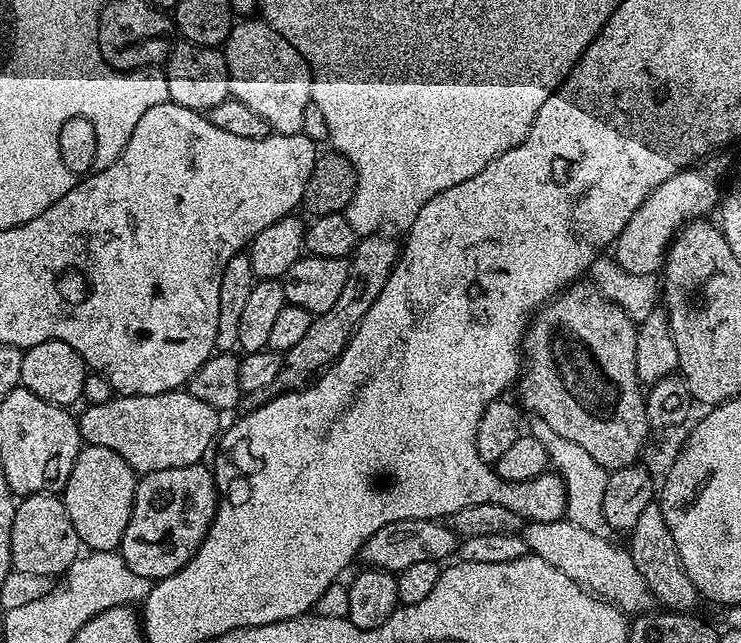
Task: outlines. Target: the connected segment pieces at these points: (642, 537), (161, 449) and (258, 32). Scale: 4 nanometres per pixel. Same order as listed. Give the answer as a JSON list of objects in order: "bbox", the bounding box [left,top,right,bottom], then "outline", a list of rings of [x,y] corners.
[{"bbox":[630,502,698,613],"outline":[[[653,502],[642,510],[638,522],[630,529],[630,551],[634,558],[634,566],[642,574],[646,586],[651,590],[653,597],[665,604],[665,609],[673,613],[691,613],[698,601],[698,593],[694,582],[686,574],[680,561],[678,546],[674,542],[674,534],[670,534],[670,526],[666,526],[666,514],[662,514],[659,503]]]},{"bbox":[78,390,222,474],"outline":[[[186,390],[149,396],[117,395],[110,402],[90,404],[83,410],[78,416],[81,441],[114,450],[137,474],[201,463],[222,428],[221,413],[206,402],[198,402]]]},{"bbox":[222,18,314,136],"outline":[[[244,18],[241,20],[244,20],[241,24],[240,21],[233,23],[232,33],[222,45],[224,61],[228,67],[229,93],[244,102],[258,116],[264,118],[273,133],[285,136],[295,132],[304,132],[306,128],[304,119],[310,111],[314,91],[309,61],[304,59],[302,53],[285,36],[274,31],[263,19]]]}]

